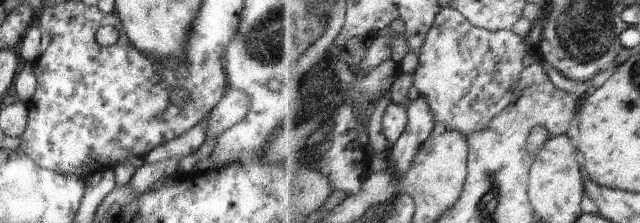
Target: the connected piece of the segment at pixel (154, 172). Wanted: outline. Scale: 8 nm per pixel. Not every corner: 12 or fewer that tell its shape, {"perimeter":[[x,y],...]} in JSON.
{"perimeter":[[178,157],[144,163],[127,184],[138,195],[159,178],[180,174]]}

